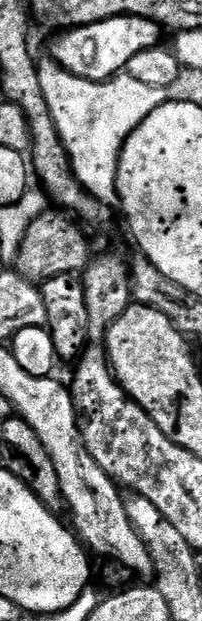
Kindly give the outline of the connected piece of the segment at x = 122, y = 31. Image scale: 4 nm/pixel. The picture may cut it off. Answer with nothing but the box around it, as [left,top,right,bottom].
[52,16,163,82]

